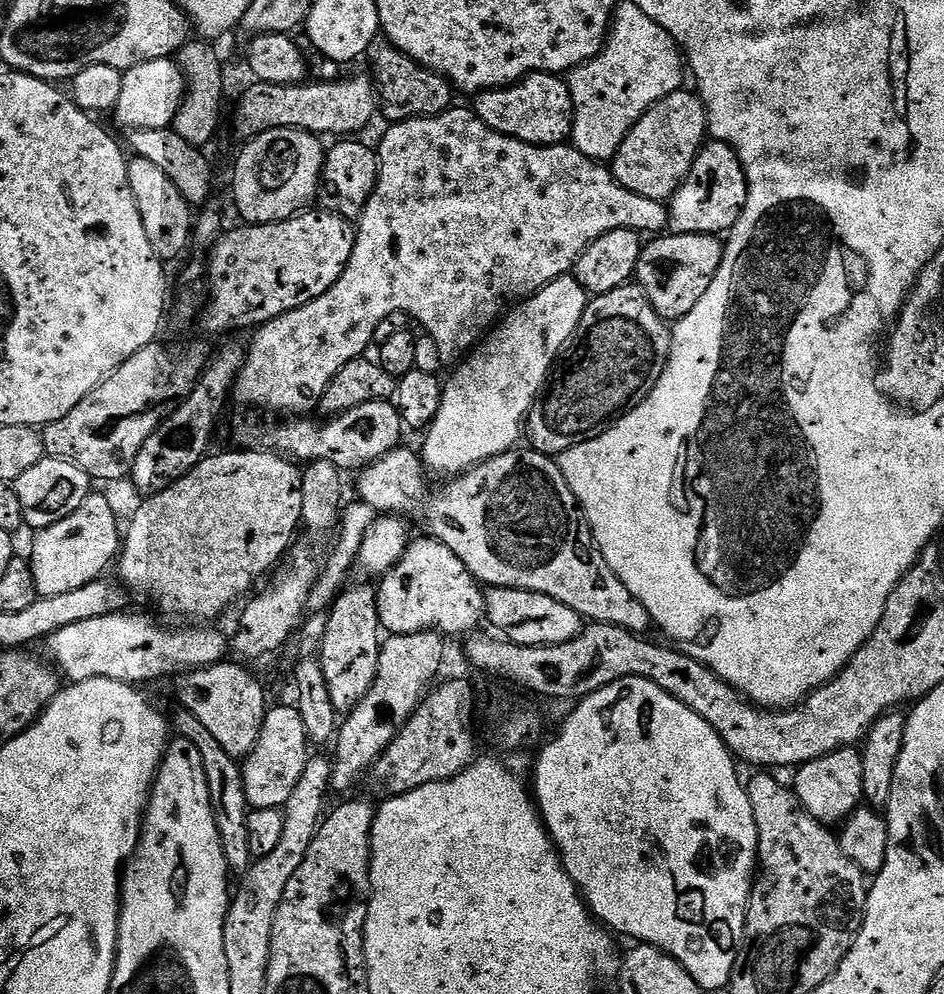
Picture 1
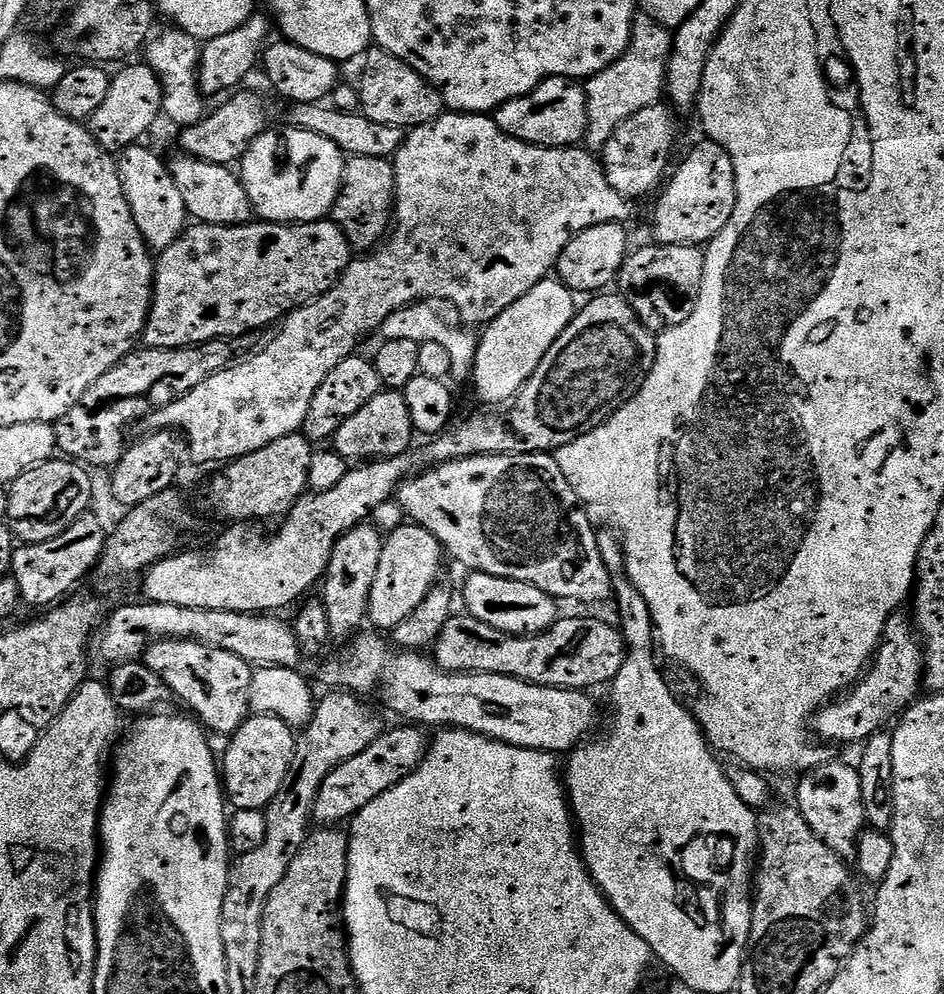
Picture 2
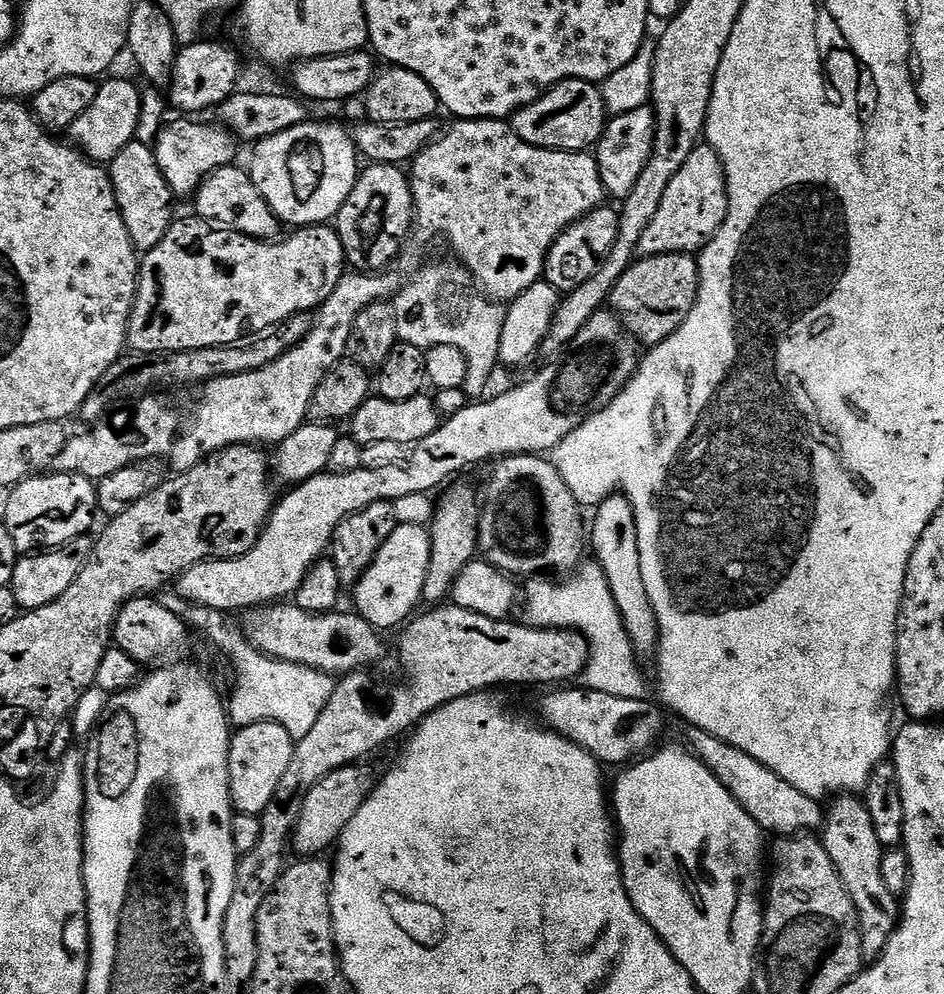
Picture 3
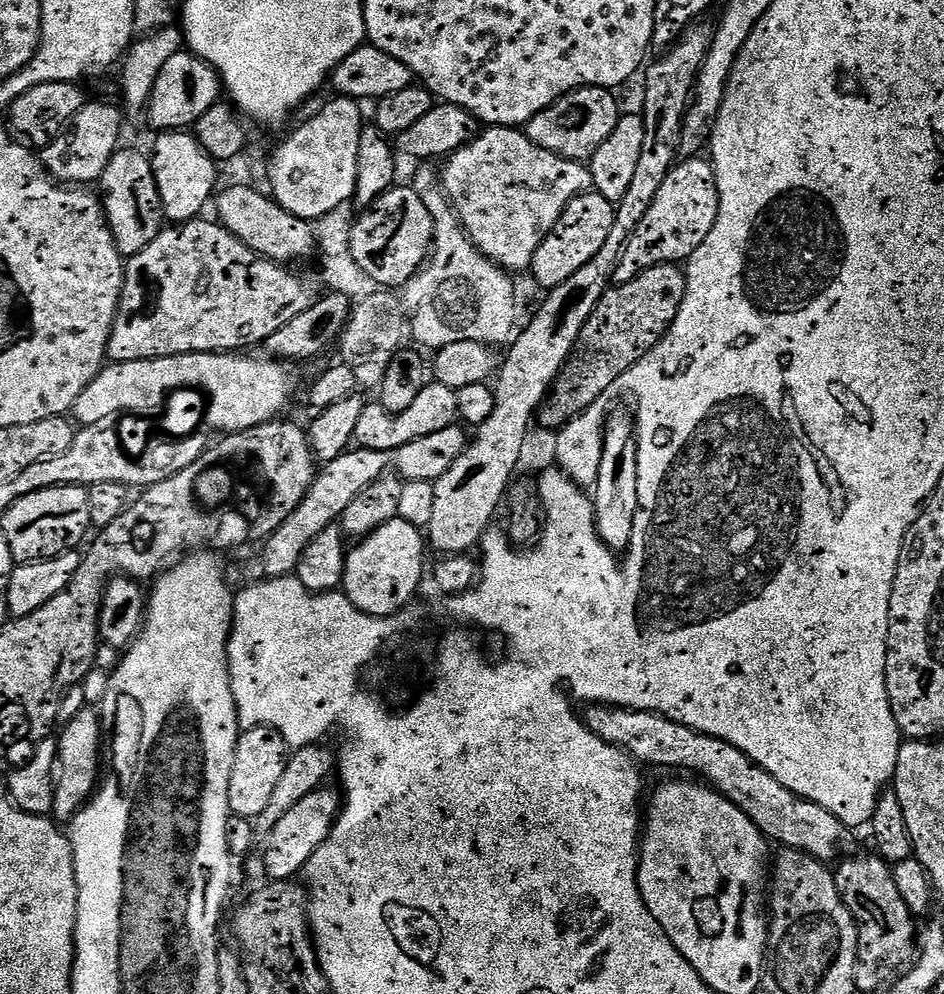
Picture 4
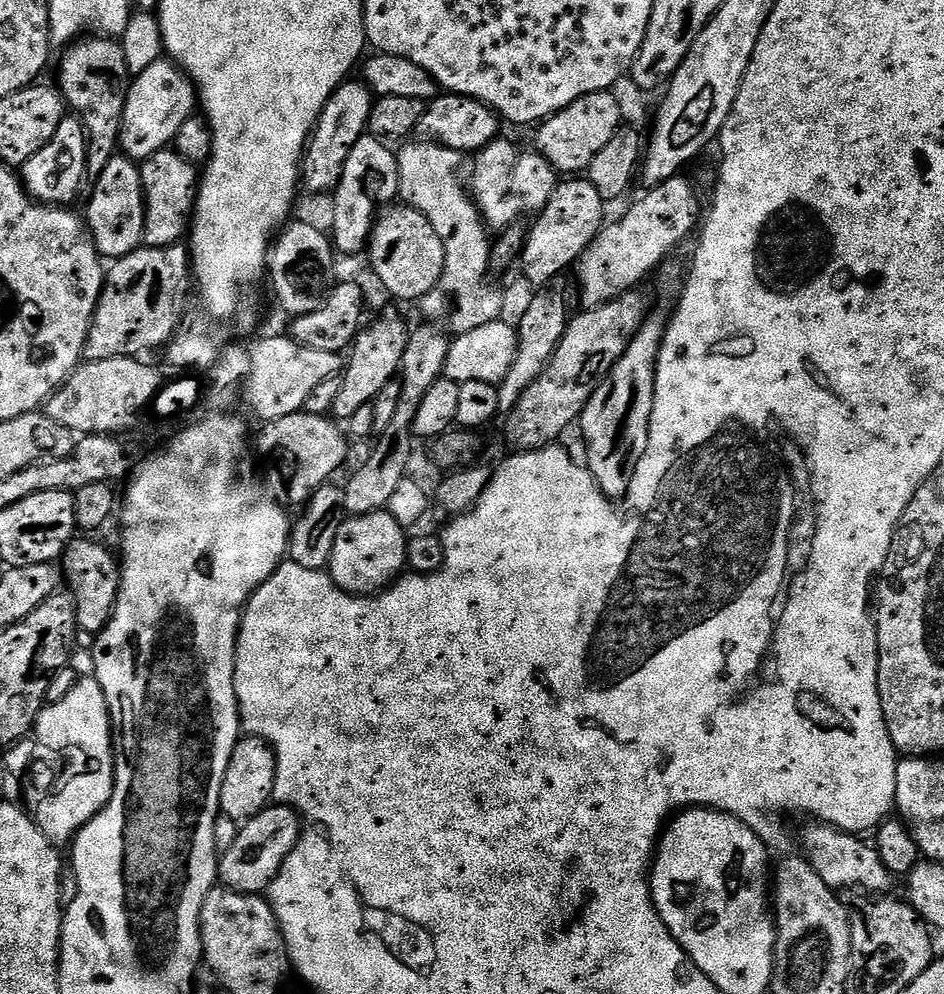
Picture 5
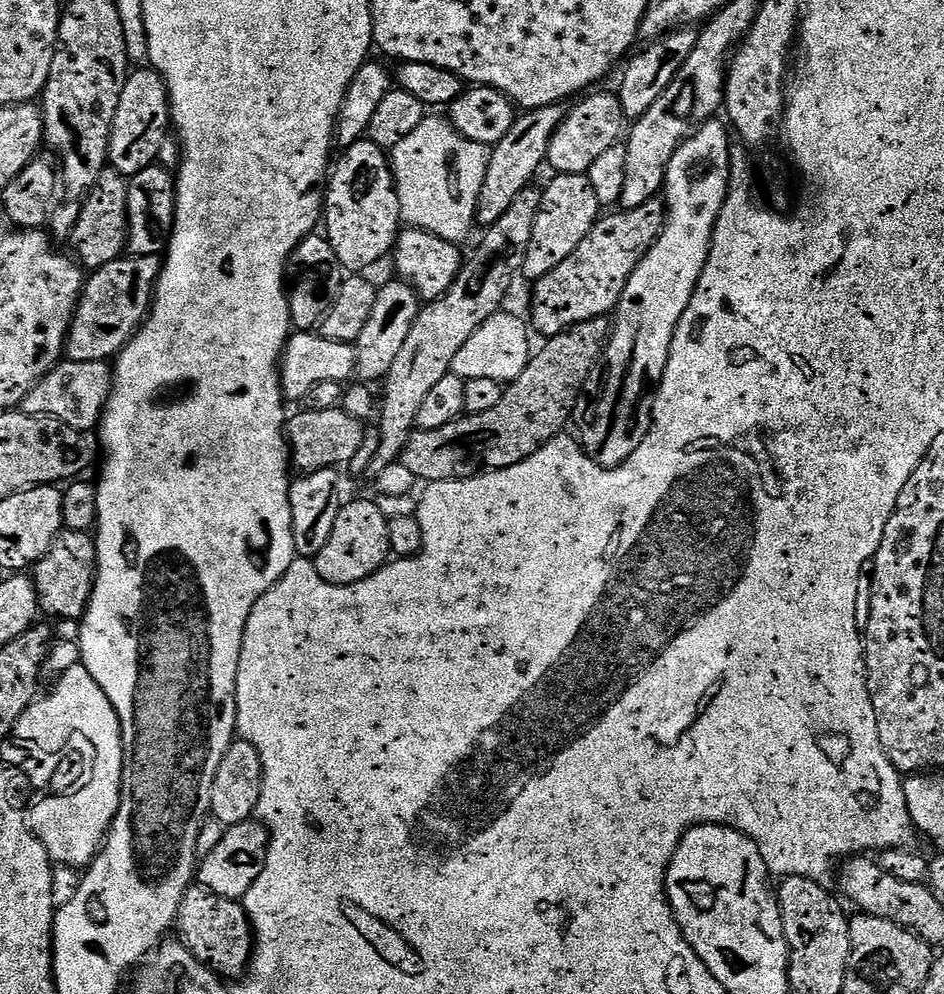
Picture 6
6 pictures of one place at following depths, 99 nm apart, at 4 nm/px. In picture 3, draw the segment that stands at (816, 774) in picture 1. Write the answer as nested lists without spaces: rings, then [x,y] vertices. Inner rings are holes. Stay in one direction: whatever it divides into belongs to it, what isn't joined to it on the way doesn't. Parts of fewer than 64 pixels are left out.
[[[833,795],[827,801],[823,813],[824,823],[818,839],[826,854],[830,854],[830,862],[834,862],[856,907],[860,919],[860,949],[865,957],[875,958],[888,945],[888,939],[892,936],[902,911],[901,901],[894,894],[890,894],[882,879],[882,858],[886,850],[878,842],[870,810],[866,810],[859,795]]]

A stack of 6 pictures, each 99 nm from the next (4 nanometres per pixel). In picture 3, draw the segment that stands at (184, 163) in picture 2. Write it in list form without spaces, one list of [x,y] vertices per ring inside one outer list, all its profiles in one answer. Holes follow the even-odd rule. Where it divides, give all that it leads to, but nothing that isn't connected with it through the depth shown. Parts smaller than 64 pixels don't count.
[[[229,166],[214,170],[200,183],[200,188],[194,197],[195,215],[201,220],[215,222],[217,225],[230,228],[234,232],[240,232],[255,240],[267,240],[269,242],[281,235],[282,225],[278,217],[270,210],[266,198],[254,186],[251,175],[244,172],[240,166]]]

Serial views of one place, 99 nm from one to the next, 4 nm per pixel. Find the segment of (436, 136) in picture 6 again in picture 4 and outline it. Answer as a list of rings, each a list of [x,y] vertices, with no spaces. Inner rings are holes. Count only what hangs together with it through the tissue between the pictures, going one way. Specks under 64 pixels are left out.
[[[428,166],[417,168],[420,169],[416,172],[414,187],[426,210],[430,210],[434,234],[428,259],[402,289],[410,336],[421,344],[421,349],[431,350],[445,348],[454,342],[507,345],[518,328],[513,277],[476,249],[476,243],[464,231],[460,219],[452,211],[443,187],[438,186],[437,173],[435,176]]]

